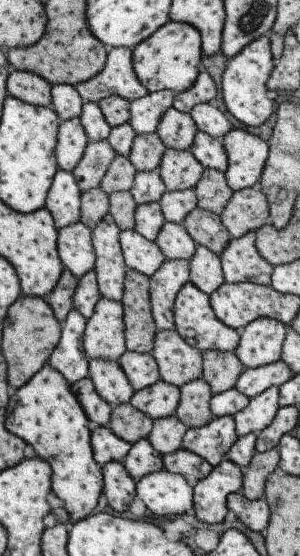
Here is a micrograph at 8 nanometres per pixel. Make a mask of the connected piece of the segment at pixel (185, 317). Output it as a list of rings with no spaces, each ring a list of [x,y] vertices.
[[[190,281],[178,292],[173,309],[175,330],[186,344],[198,349],[203,354],[206,351],[232,352],[240,341],[239,330],[228,328],[220,320],[216,320],[212,311],[209,296],[201,292]]]

